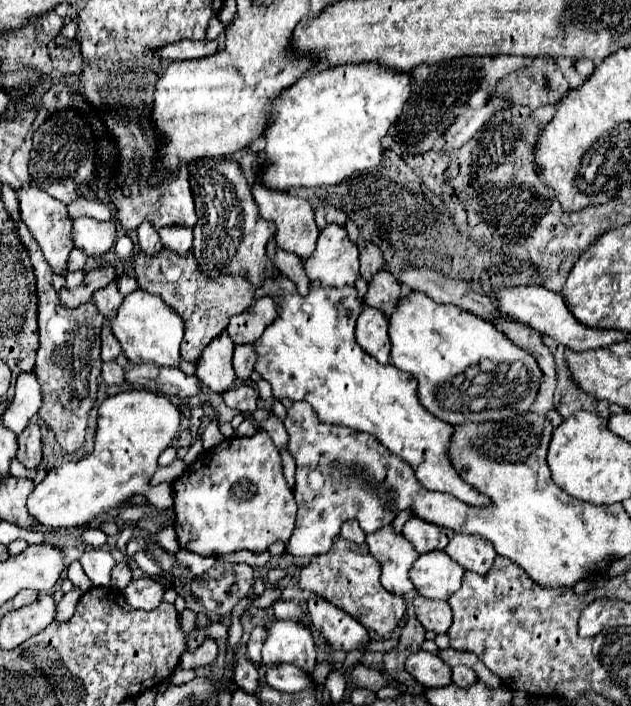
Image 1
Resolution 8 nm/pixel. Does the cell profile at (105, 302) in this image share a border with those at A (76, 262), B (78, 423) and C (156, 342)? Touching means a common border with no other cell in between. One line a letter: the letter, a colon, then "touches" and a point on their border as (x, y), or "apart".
A: apart
B: touches (97, 309)
C: touches (118, 309)

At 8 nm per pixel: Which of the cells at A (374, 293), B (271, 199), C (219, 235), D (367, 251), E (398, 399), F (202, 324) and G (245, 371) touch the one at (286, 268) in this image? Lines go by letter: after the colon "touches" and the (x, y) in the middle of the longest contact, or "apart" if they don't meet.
A: apart
B: touches (290, 252)
C: touches (274, 265)
D: apart
E: touches (295, 284)
F: apart
G: apart

